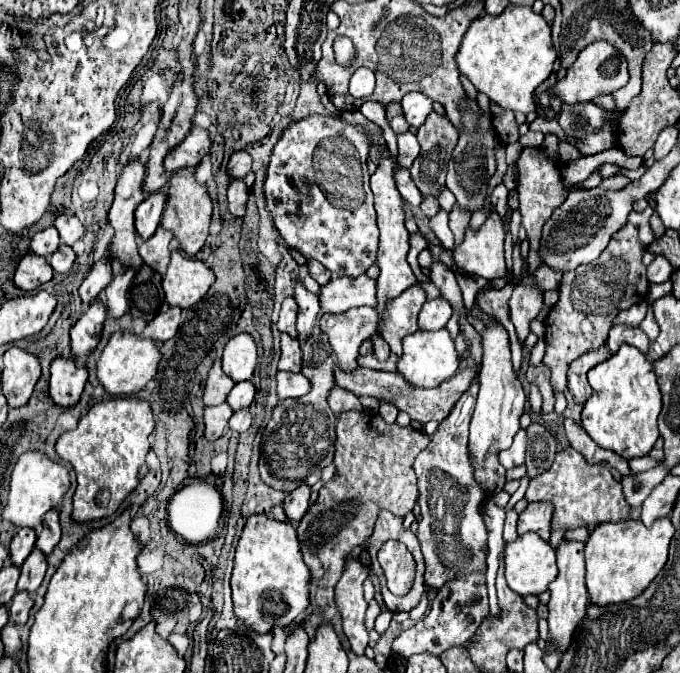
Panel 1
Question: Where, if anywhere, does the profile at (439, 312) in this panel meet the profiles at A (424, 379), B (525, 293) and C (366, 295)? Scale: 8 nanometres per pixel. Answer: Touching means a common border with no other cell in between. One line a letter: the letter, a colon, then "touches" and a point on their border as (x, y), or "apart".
A: touches (431, 331)
B: apart
C: apart

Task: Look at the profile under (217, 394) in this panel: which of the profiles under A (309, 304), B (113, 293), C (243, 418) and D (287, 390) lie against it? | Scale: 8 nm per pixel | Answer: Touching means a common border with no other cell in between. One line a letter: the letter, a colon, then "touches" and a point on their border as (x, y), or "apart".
A: apart
B: apart
C: apart
D: apart

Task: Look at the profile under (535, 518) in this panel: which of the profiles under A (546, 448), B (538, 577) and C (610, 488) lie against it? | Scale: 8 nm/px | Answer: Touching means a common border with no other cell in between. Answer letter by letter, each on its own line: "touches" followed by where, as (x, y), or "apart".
A: apart
B: touches (536, 533)
C: touches (551, 510)

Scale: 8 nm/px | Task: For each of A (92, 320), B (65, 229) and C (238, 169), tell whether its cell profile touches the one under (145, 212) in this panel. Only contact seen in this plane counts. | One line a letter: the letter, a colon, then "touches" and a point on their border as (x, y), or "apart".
A: apart
B: apart
C: apart

